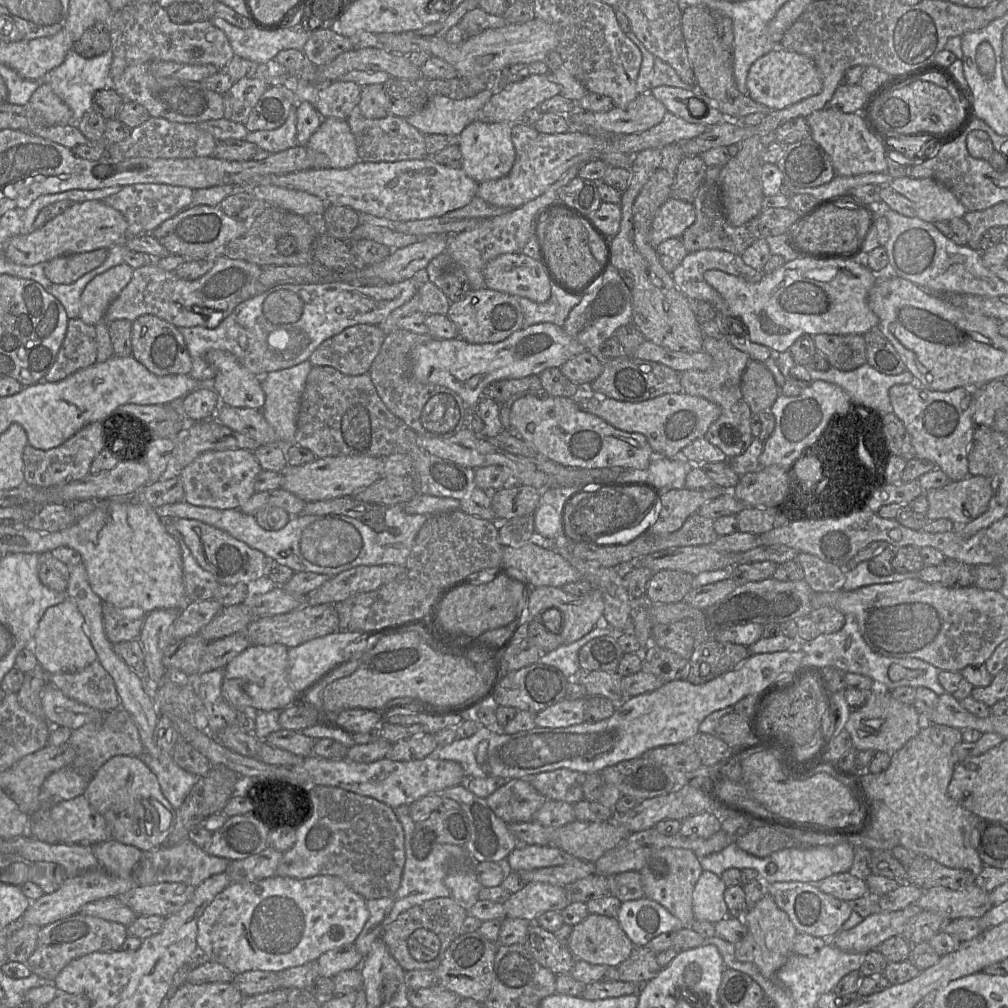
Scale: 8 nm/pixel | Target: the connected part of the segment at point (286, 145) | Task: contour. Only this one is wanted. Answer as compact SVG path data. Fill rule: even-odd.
M296 106L292 107L287 120L279 128L249 131L244 140L271 154L295 147L298 145Z

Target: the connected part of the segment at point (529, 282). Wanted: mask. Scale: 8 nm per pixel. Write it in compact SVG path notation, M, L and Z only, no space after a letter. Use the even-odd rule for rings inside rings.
M522 252L503 254L491 260L483 271L485 286L515 297L544 303L551 296L551 277L539 260Z

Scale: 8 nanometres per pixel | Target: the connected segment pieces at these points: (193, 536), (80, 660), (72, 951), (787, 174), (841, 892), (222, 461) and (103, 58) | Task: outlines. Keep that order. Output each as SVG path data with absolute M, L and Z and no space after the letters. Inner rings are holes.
M174 518L174 525L198 565L210 572L220 585L245 583L267 577L267 556L227 532L195 519Z
M69 598L46 610L34 634L32 649L38 664L47 675L82 670L97 658L86 634L83 616L77 605Z
M77 912L41 928L36 947L29 956L27 965L32 973L44 981L53 982L72 960L94 952L117 951L121 949L128 935L127 927L120 923Z
M811 137L786 145L776 165L783 175L783 183L790 183L797 188L818 187L830 182L836 176L829 156Z
M849 871L828 876L812 884L823 893L844 901L854 900L868 893L864 879Z
M245 450L208 451L199 455L179 474L185 502L202 507L235 509L255 493L255 480L262 468L254 453Z
M70 50L60 66L49 72L46 81L54 93L63 100L72 111L72 124L77 127L83 115L92 110L92 98L95 92L110 86L110 66L113 53L111 50L94 58L83 58Z

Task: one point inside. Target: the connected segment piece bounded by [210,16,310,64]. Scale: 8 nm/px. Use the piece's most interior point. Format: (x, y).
(255, 45)

